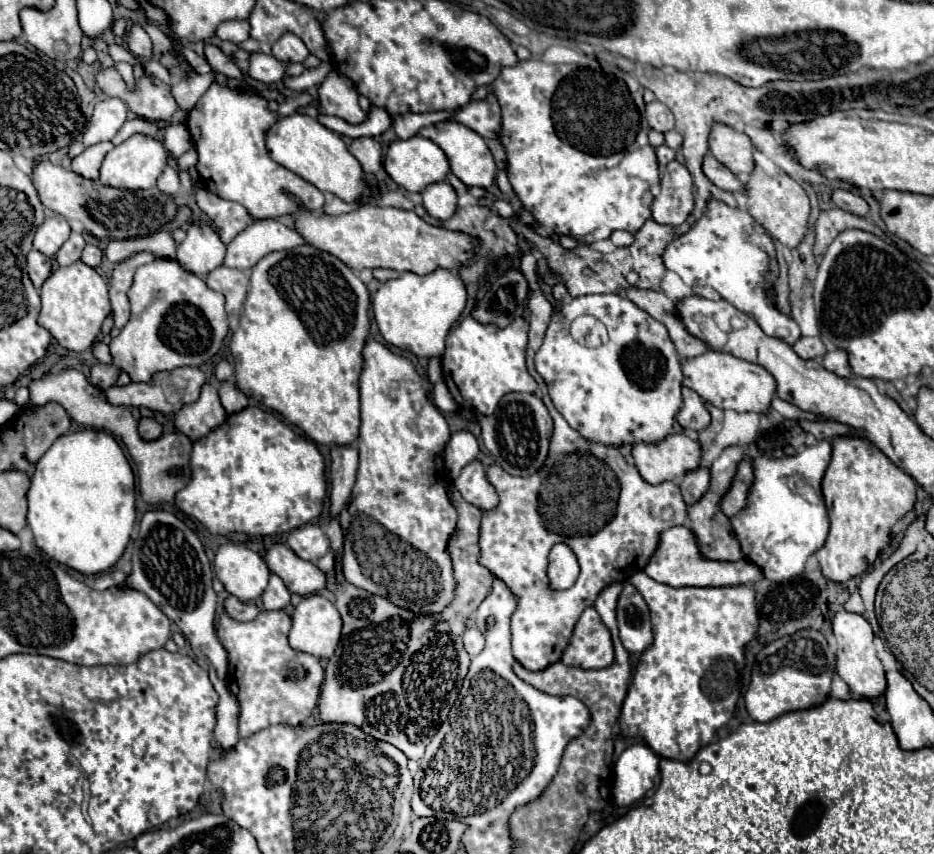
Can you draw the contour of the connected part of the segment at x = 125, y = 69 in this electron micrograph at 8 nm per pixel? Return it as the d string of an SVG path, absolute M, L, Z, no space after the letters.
M117 63L117 71L121 73L121 77L125 79L125 83L129 85L129 91L135 91L137 85L135 85L135 77L133 77L133 71L131 71L131 65L129 63Z

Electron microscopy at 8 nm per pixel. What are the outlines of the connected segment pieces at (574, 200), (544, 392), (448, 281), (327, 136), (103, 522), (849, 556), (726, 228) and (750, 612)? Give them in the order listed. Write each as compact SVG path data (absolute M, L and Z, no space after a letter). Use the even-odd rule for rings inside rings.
M527 59L517 63L515 67L505 67L501 75L493 81L491 91L495 93L499 105L501 105L501 143L507 153L507 177L513 185L515 195L519 197L523 209L527 209L533 215L533 225L529 225L533 231L537 231L541 237L551 235L569 235L577 239L579 243L591 245L601 239L609 239L613 231L625 229L629 233L639 231L643 223L651 217L651 187L659 183L659 169L657 169L657 157L655 149L647 141L649 123L645 119L645 103L643 103L643 87L637 81L635 75L619 69L619 67L607 67L603 69L597 61L591 63L571 63L571 65L553 65L539 59Z
M533 253L521 257L521 271L531 291L527 303L531 325L527 371L539 383L537 395L549 409L555 429L549 457L537 475L513 477L499 465L487 469L487 477L499 493L499 505L495 511L483 513L479 563L499 577L517 597L517 609L511 615L513 657L529 671L541 671L561 659L579 615L593 605L601 589L625 581L633 571L645 569L659 545L661 533L687 523L687 507L673 481L649 485L641 479L635 465L625 461L619 449L583 439L553 407L547 384L533 367L533 357L543 343L553 305L539 287L537 259ZM559 541L565 541L575 551L581 565L577 583L563 591L545 585L547 555Z
M439 267L423 277L415 273L401 273L399 279L383 283L373 297L373 317L389 345L417 357L441 357L445 351L447 331L463 313L465 303L467 291L459 273Z
M295 113L279 119L277 125L273 125L267 133L267 151L273 161L297 173L319 191L333 193L345 203L355 203L373 193L373 187L365 181L363 169L359 163L355 163L355 157L349 153L343 139L307 115Z
M93 429L61 435L39 459L27 491L27 523L37 547L83 575L111 569L123 555L135 525L133 489L129 461L111 435Z
M833 439L831 445L833 459L821 483L831 529L823 547L815 551L815 557L829 581L847 583L863 575L891 543L893 525L915 507L917 485L867 439Z
M709 201L707 213L691 227L691 231L675 237L667 245L663 261L665 267L675 271L689 287L709 285L743 313L753 313L765 335L777 337L787 345L793 345L801 337L799 325L791 317L775 311L771 301L763 295L765 283L777 277L775 247L771 235L767 235L767 231L757 225L747 211L727 207L719 201Z
M645 571L635 573L629 579L637 591L643 595L645 603L649 605L651 611L651 625L653 625L653 643L641 653L639 663L635 667L633 673L633 687L629 687L627 697L623 701L623 709L619 715L619 729L623 737L643 737L643 741L659 755L659 757L667 757L667 759L675 759L675 761L683 761L689 763L695 753L709 745L713 741L713 735L717 733L717 729L721 725L725 725L735 711L739 693L741 693L741 669L745 667L745 647L749 641L753 641L757 627L759 627L759 615L757 615L757 605L755 605L755 589L751 585L735 585L735 587L671 587L671 585L663 585L657 583L655 579L651 579Z

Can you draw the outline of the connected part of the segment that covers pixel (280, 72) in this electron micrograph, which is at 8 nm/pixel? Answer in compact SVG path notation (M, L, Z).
M253 53L251 55L251 67L249 67L249 75L265 85L273 85L279 83L285 77L285 65L279 63L273 55L265 55L265 53Z

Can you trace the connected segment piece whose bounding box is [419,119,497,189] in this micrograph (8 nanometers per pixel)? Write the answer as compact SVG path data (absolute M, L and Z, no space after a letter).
M449 119L449 121L437 123L437 125L425 127L423 131L419 131L419 135L431 139L433 143L437 143L445 151L445 155L449 159L451 173L455 177L459 177L465 185L477 185L477 187L483 187L483 189L487 189L487 187L493 185L497 165L493 161L491 151L485 145L485 141L479 135L475 135L475 131L471 131L469 127L463 127L463 123L459 123L459 121Z

